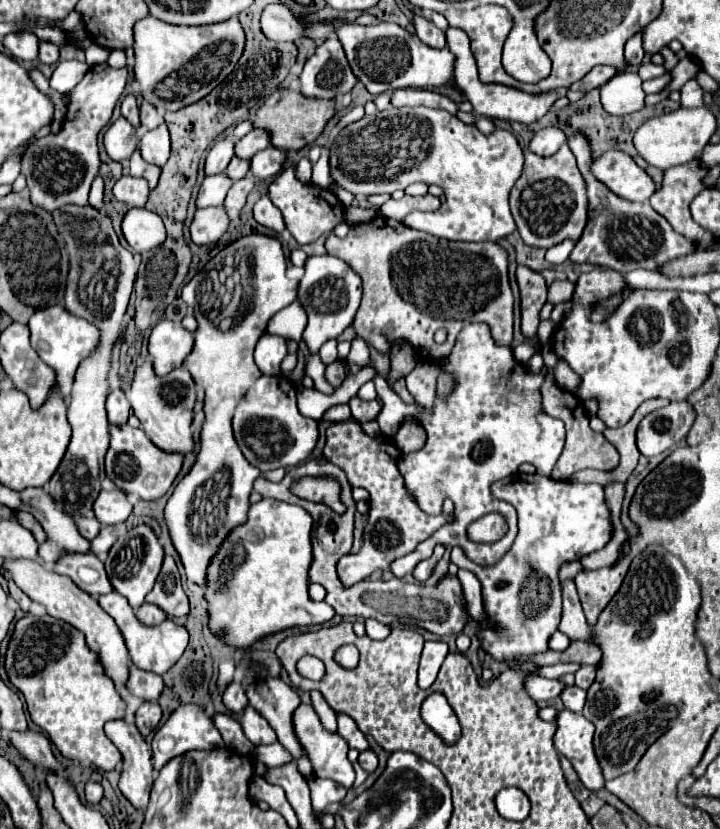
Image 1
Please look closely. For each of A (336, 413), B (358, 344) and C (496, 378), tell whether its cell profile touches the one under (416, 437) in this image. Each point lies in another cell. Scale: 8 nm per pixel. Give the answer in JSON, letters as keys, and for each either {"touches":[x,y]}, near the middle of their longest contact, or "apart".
{"A":"apart","B":"apart","C":{"touches":[424,440]}}

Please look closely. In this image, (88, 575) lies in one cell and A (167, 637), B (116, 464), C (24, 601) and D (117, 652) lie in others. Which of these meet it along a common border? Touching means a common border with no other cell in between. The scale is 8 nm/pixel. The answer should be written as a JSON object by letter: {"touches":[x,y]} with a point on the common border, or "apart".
{"A":{"touches":[104,593]},"B":"apart","C":"apart","D":{"touches":[73,582]}}

